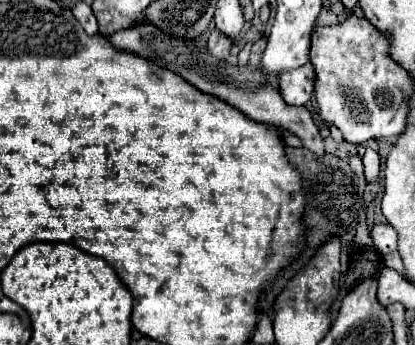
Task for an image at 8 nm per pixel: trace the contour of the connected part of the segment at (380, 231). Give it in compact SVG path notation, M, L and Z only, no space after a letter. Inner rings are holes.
M389 224L375 225L371 230L371 238L376 250L382 255L397 250L398 236L394 228Z

